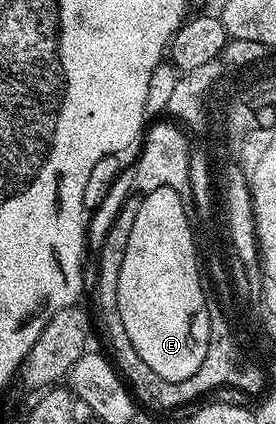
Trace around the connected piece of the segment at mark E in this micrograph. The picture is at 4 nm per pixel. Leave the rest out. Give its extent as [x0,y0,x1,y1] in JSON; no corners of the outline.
[118,195,209,378]

